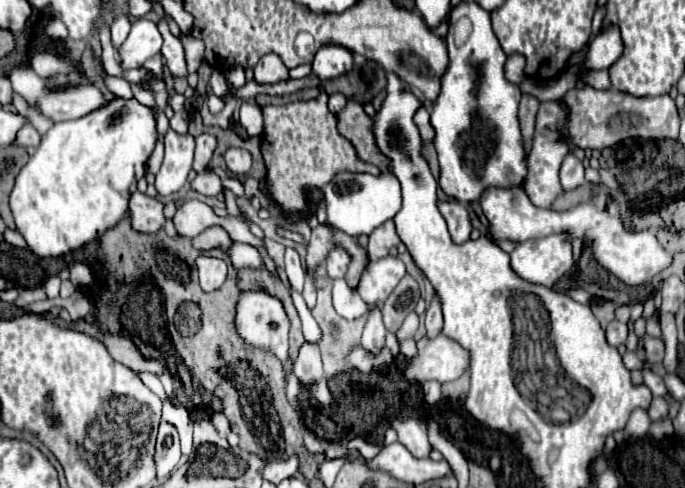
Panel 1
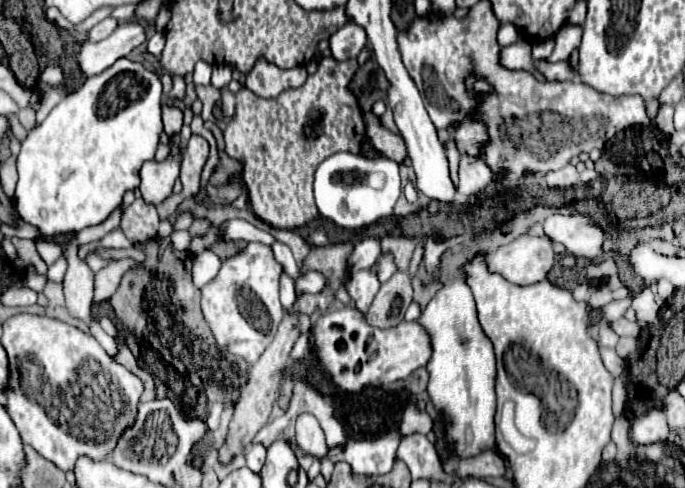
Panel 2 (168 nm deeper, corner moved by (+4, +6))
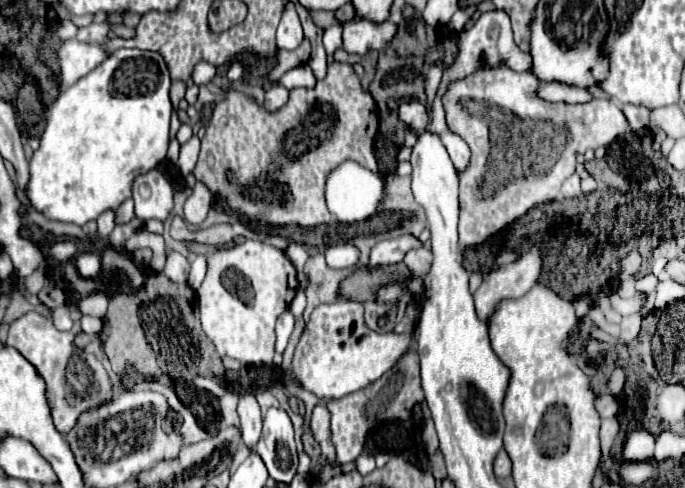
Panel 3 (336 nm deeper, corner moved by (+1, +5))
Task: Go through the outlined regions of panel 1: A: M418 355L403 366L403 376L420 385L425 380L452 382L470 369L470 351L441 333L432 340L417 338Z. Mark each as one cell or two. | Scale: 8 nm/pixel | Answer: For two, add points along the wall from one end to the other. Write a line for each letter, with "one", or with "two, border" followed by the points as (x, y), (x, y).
A: one

